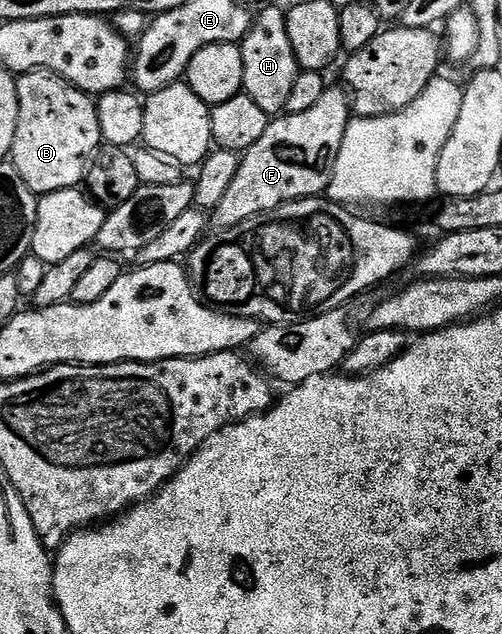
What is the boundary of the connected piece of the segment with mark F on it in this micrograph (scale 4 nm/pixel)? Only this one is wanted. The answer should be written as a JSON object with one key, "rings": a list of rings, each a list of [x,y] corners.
{"rings":[[[328,87],[309,111],[284,112],[276,116],[265,135],[242,154],[237,175],[233,183],[229,183],[229,191],[225,191],[221,203],[217,203],[210,214],[210,224],[216,230],[237,227],[237,223],[273,211],[287,201],[315,199],[326,194],[331,171],[341,151],[341,139],[345,139],[347,124],[353,119],[352,102],[340,89]]]}

